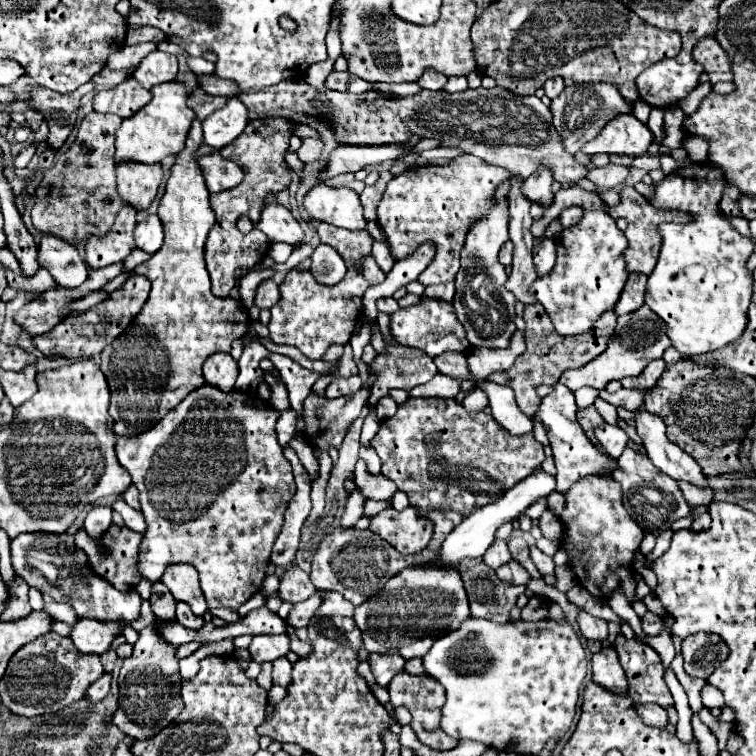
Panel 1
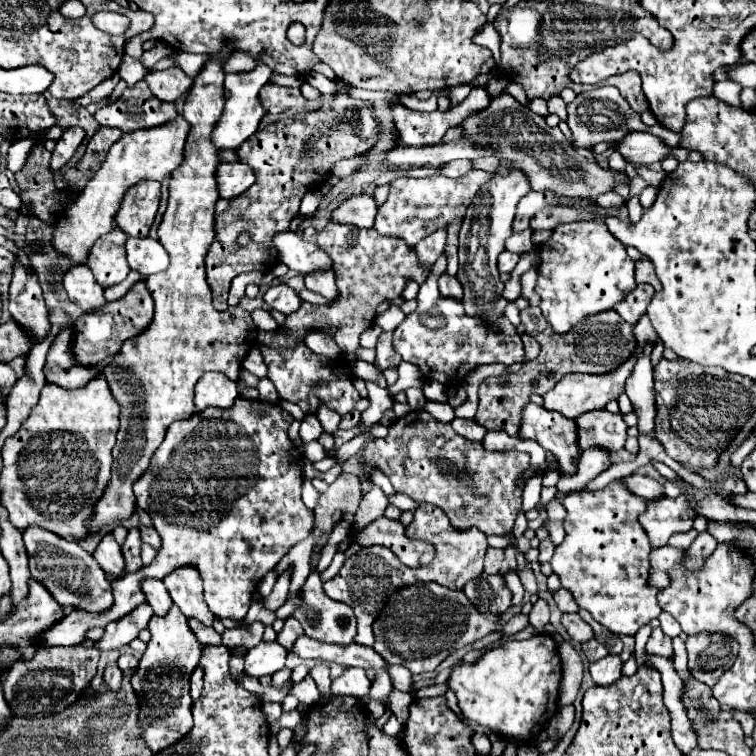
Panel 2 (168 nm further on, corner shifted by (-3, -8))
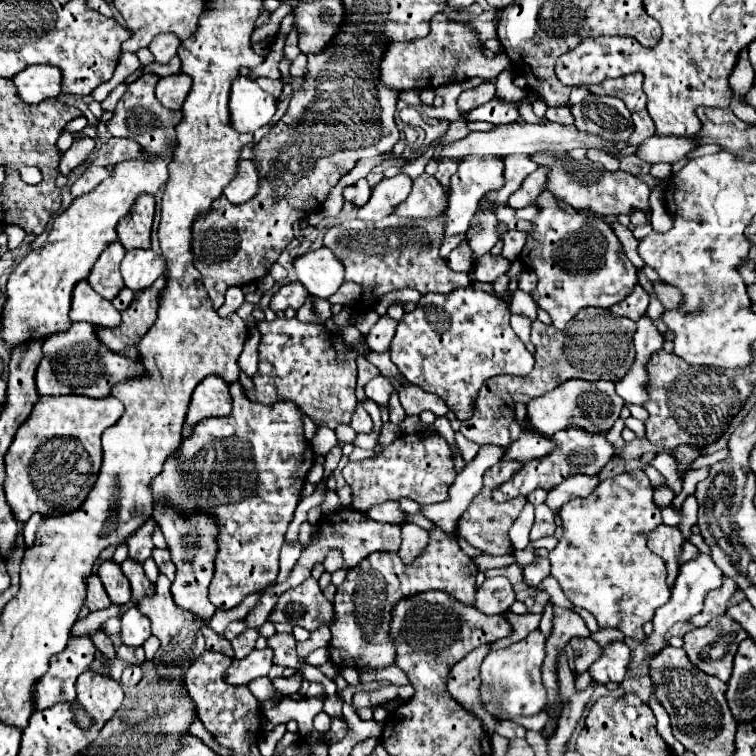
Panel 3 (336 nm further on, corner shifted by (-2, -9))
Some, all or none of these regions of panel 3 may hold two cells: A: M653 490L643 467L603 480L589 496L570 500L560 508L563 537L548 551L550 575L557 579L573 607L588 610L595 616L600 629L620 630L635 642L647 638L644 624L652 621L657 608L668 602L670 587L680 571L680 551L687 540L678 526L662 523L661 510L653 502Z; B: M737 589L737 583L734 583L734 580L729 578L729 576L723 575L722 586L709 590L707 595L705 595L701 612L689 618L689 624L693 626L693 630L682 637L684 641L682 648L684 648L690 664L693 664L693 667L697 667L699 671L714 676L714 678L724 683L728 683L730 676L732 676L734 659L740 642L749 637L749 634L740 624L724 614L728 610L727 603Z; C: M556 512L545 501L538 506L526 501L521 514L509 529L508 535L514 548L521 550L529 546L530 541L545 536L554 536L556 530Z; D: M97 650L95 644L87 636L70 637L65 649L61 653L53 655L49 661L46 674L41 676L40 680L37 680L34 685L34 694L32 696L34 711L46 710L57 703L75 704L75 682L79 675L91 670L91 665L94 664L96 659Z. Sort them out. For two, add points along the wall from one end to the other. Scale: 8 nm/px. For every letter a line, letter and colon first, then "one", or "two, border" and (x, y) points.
A: two, border (662, 523), (647, 535), (646, 545), (664, 561), (667, 570), (666, 582), (670, 586)
B: two, border (723, 613), (713, 617), (702, 626), (693, 627)
C: two, border (535, 506), (533, 522), (529, 533), (530, 540)
D: one

